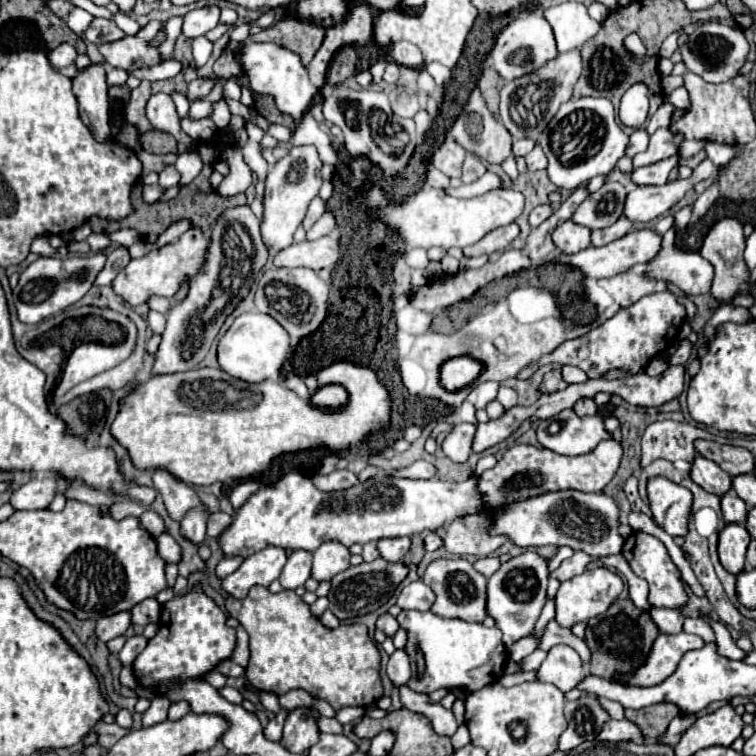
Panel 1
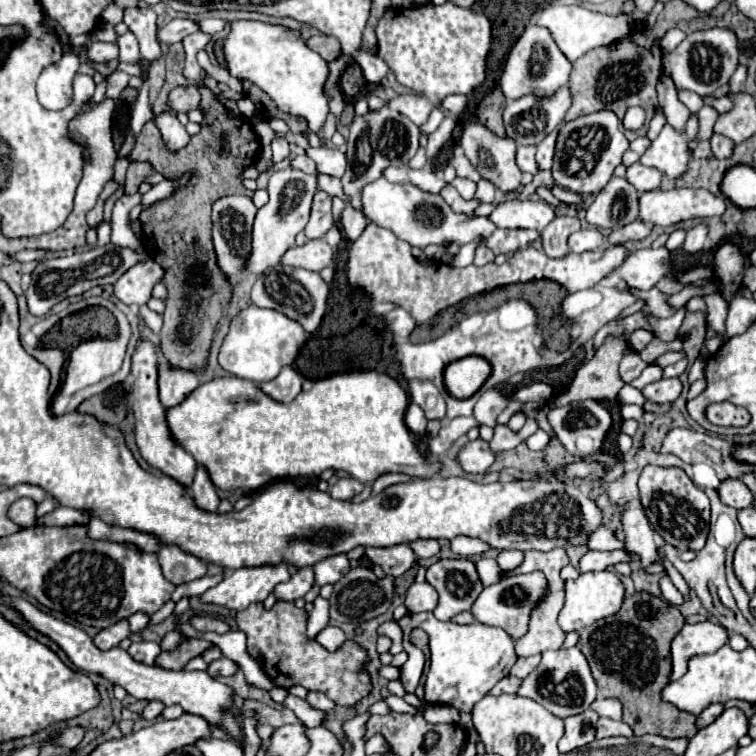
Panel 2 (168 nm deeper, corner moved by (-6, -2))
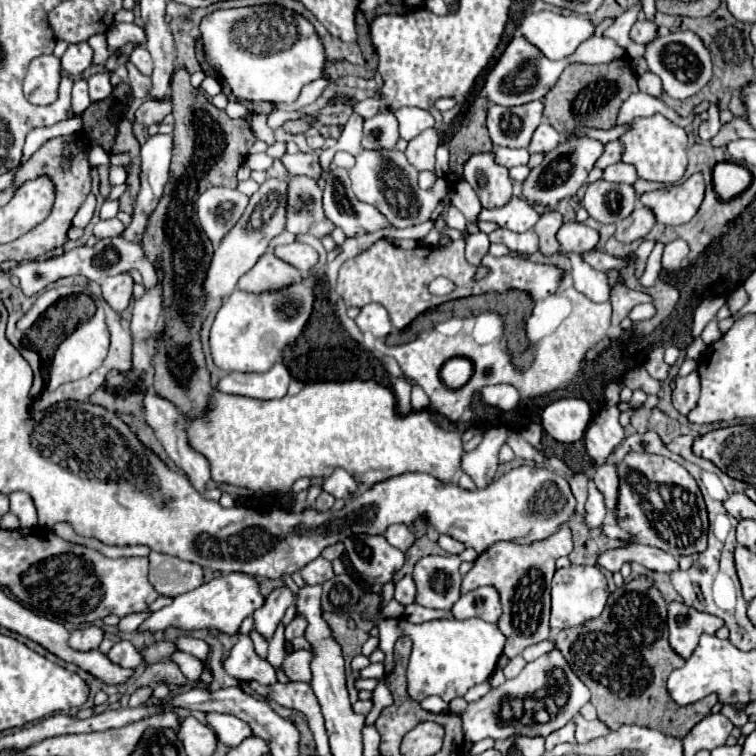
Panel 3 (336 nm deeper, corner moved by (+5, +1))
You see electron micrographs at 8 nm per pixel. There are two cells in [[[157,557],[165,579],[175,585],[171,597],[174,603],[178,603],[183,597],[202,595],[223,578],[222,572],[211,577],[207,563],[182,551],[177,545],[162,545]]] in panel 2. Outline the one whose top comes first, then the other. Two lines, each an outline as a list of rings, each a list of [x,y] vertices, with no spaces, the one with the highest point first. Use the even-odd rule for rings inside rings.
[[[162,545],[157,557],[165,579],[175,586],[200,579],[209,573],[207,563],[182,551],[177,545]]]
[[[208,573],[205,577],[200,579],[175,586],[175,591],[174,594],[172,594],[171,600],[174,601],[174,603],[178,603],[183,597],[192,598],[202,595],[207,589],[211,589],[211,587],[216,586],[216,584],[221,581],[223,573],[218,573],[219,575],[214,575],[214,577],[211,577],[212,574]]]

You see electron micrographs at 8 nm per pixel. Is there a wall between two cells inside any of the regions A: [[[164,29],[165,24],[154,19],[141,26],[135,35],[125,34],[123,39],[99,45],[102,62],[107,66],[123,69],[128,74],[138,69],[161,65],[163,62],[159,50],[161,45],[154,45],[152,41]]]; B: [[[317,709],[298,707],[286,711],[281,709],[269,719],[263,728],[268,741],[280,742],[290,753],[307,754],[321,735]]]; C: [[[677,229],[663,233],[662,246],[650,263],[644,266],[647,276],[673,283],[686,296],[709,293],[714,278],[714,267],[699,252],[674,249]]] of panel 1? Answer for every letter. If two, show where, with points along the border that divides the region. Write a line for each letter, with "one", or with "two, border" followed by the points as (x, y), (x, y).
A: one
B: two, border (287, 711), (282, 726), (279, 741)
C: one

